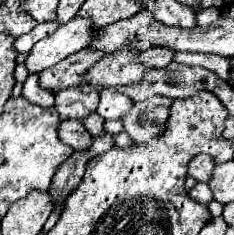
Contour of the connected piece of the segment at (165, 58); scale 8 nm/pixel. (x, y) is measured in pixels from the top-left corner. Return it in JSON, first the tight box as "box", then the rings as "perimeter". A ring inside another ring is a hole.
{"box":[142,46,174,68],"perimeter":[[[152,46],[150,50],[146,50],[142,54],[142,64],[144,66],[156,66],[156,68],[164,68],[172,62],[174,58],[174,50],[168,46]]]}

